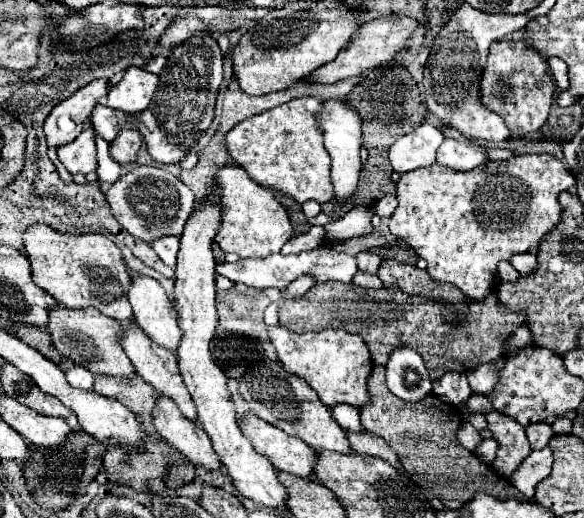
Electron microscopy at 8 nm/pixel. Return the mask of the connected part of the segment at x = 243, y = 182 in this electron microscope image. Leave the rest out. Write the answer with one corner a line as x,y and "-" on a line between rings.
237,164
223,166
215,174
215,182
221,188
221,228
215,236
215,242
223,252
235,252
241,258
265,258
279,252
293,236
293,226
285,208
269,190
255,184
245,168

